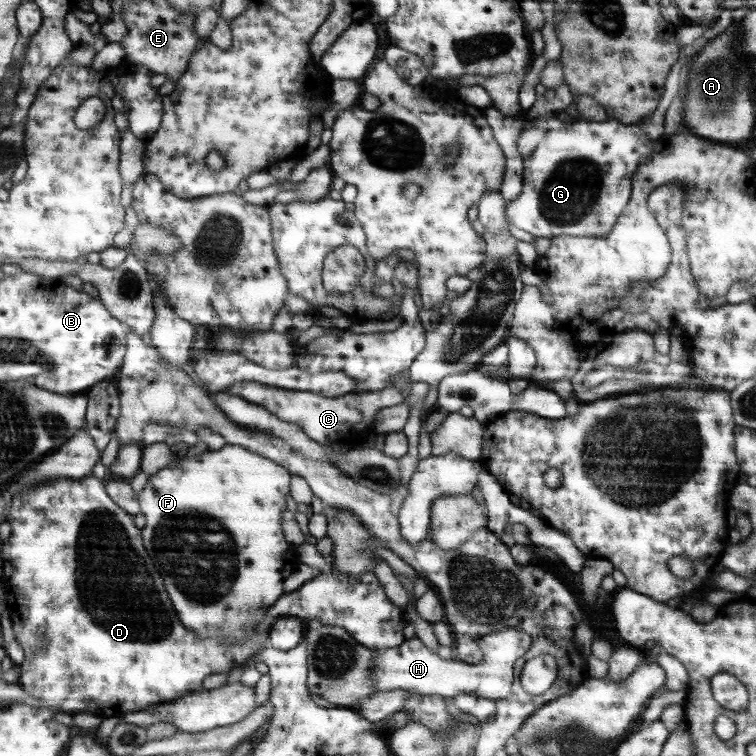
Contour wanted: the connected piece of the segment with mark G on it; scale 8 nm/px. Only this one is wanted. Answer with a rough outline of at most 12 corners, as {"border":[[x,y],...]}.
{"border":[[526,119],[509,224],[605,237],[656,148],[640,125]]}

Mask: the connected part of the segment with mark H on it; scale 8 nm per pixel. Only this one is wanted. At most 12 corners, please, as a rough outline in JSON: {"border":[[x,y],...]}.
{"border":[[508,628],[476,637],[479,664],[444,659],[418,637],[376,650],[376,691],[444,699],[511,696],[531,647]]}

